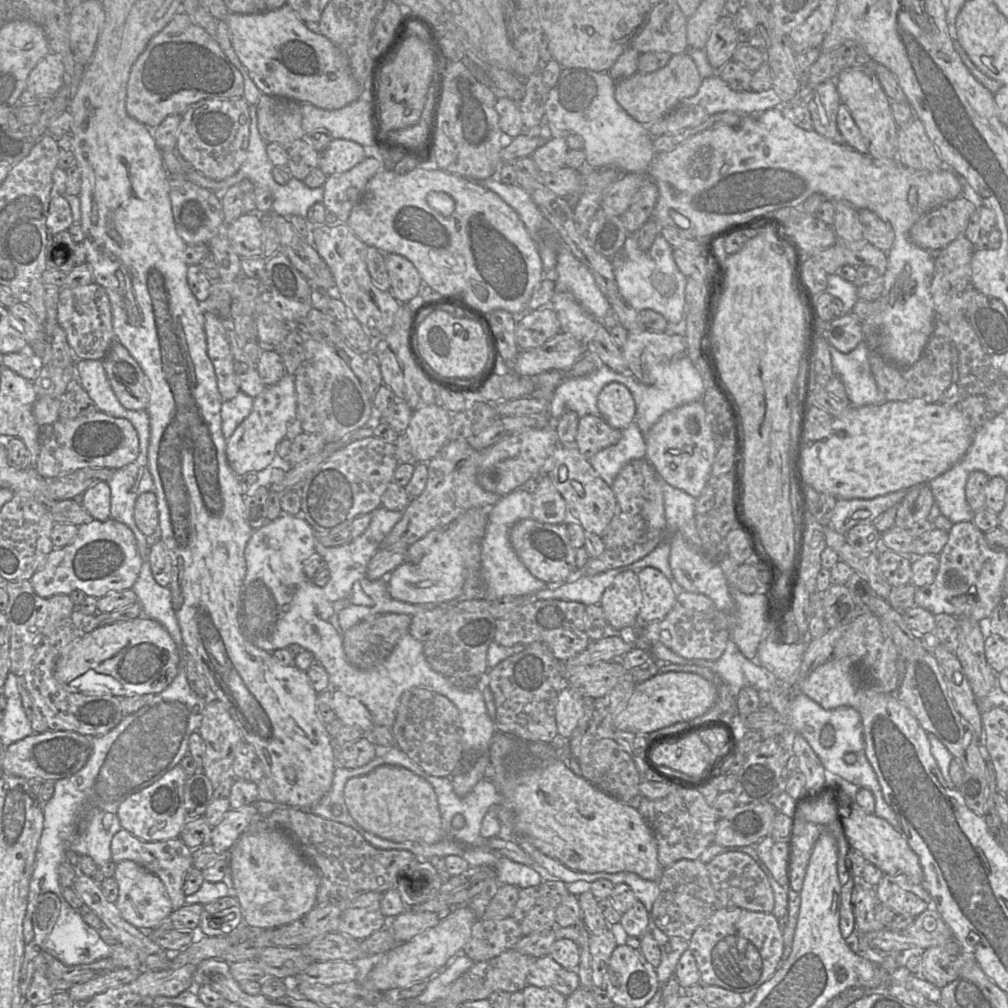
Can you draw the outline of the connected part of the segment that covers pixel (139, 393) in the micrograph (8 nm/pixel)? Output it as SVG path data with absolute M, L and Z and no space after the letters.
M115 339L102 363L120 404L129 410L146 410L150 399L147 377L127 349Z

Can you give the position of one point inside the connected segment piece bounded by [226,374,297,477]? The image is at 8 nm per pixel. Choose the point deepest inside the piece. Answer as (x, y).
(251, 448)

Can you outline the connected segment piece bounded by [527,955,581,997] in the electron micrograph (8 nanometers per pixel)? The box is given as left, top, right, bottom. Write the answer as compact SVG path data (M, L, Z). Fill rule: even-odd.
M550 955L534 960L527 974L527 983L552 988L565 997L581 986L577 972L565 969Z

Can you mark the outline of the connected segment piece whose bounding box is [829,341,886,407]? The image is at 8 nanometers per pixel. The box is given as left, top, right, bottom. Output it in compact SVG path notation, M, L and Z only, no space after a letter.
M860 342L851 352L842 353L829 344L834 374L838 376L854 407L878 405L886 401L872 375L868 361L869 347Z

